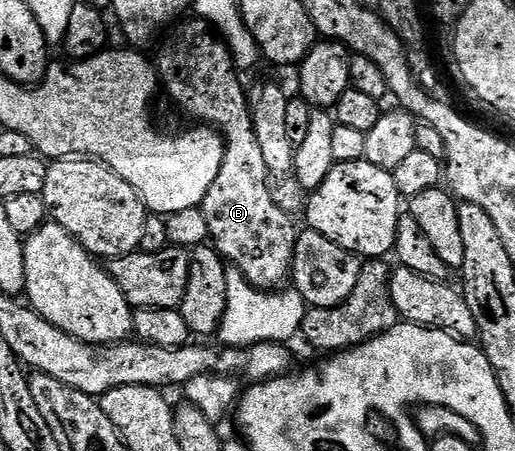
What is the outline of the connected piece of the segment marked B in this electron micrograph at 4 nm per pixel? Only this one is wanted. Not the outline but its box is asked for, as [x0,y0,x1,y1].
[155,16,299,292]

